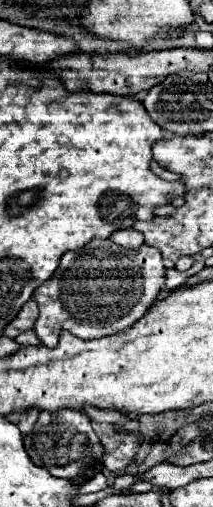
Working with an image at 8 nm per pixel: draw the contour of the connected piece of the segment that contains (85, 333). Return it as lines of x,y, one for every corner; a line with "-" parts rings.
93,238
83,250
63,254
61,268
33,294
41,312
35,332
47,348
57,346
61,330
93,340
131,328
151,308
165,284
163,258
153,246
143,244
139,250
127,250
109,238

